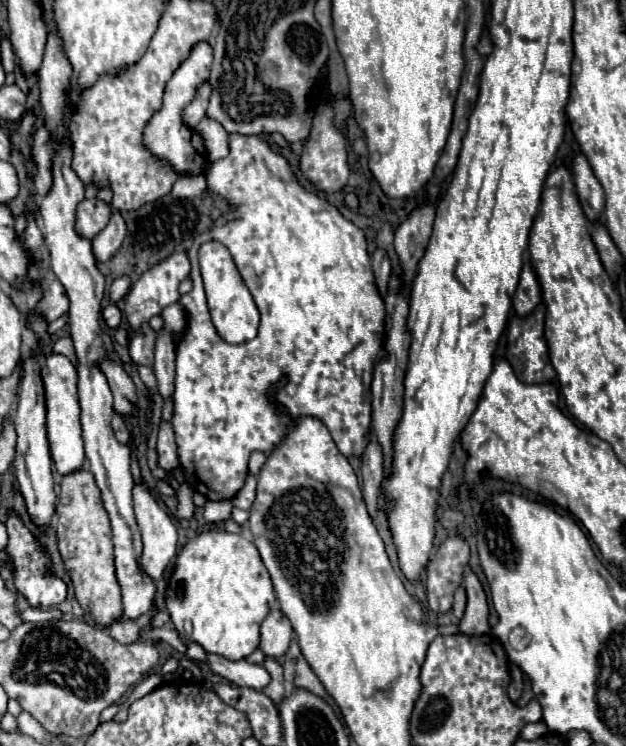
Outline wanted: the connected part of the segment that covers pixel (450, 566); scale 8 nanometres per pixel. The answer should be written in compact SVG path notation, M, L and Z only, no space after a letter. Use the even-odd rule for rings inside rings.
M449 537L427 563L427 601L435 613L447 613L451 609L453 593L461 585L467 561L467 543L461 537Z

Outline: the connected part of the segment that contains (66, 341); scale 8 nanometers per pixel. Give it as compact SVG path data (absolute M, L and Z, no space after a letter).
M63 337L63 339L57 339L55 345L53 345L53 351L55 353L61 353L65 357L69 357L73 363L75 363L75 349L73 349L73 341L69 337Z

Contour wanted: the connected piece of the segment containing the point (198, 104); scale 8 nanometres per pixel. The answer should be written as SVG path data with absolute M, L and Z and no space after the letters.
M203 81L203 83L197 87L195 99L193 99L193 101L183 109L183 113L181 113L183 123L185 123L189 129L195 129L197 123L205 117L209 97L211 97L211 85L209 85L209 81Z

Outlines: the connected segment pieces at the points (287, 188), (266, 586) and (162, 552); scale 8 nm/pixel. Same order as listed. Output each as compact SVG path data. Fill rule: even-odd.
M233 133L229 149L229 157L211 163L207 187L233 203L233 215L229 221L227 217L219 219L215 227L209 233L199 235L189 249L193 289L179 299L187 313L187 327L177 345L173 393L173 429L179 449L179 467L183 469L187 485L209 501L233 499L245 485L249 455L253 451L271 455L271 451L285 441L289 427L299 417L317 417L329 429L337 449L345 457L361 457L369 445L369 385L373 381L373 369L377 361L387 355L385 303L375 285L363 231L347 221L327 201L307 193L297 183L287 161L261 137ZM205 241L219 241L227 245L243 283L253 295L261 313L261 325L257 337L251 341L231 345L217 335L211 323L203 279L197 265L197 251ZM281 379L285 379L285 385L271 391L271 385L277 385Z
M217 529L203 531L179 551L175 571L165 591L165 605L181 639L187 643L199 643L207 653L235 661L249 657L259 647L259 627L271 611L271 603L275 603L275 593L257 547L243 535Z
M141 481L133 487L133 503L137 525L143 535L141 567L157 581L177 553L177 531L171 523L171 517L151 495L147 481Z

